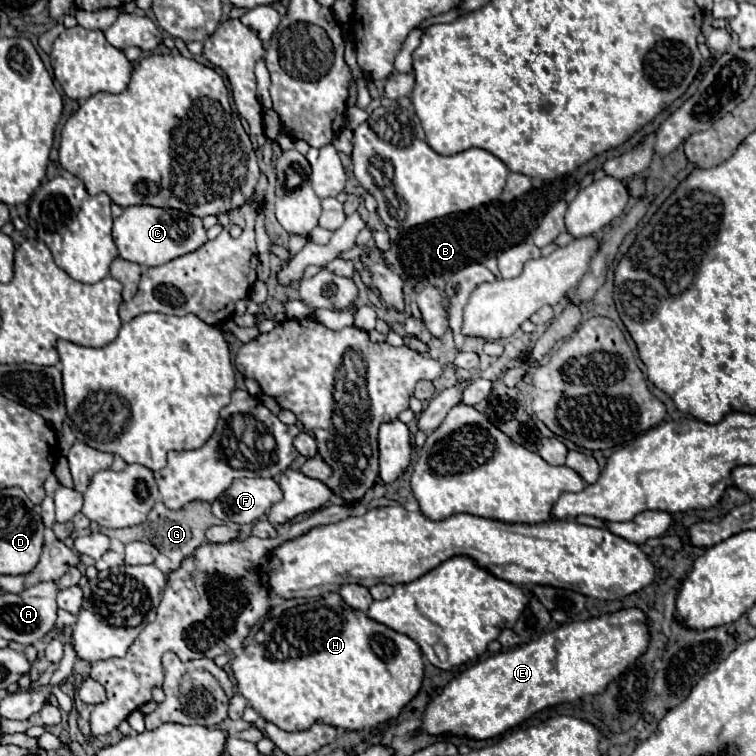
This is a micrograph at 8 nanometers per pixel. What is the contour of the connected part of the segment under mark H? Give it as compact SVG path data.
M337 592L325 594L315 602L315 606L317 608L295 606L285 610L281 616L263 622L253 642L231 660L239 694L247 698L259 716L287 732L311 728L315 722L343 730L365 730L395 718L421 688L421 648L409 636L371 620L361 610L349 608Z

